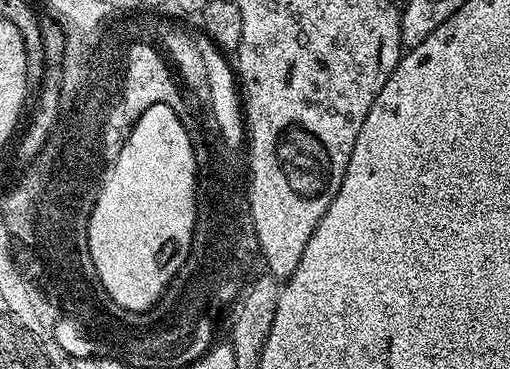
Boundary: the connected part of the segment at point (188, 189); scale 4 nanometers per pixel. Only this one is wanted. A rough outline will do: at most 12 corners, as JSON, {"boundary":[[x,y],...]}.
{"boundary":[[147,104],[88,218],[122,309],[149,311],[193,254],[197,164]]}

